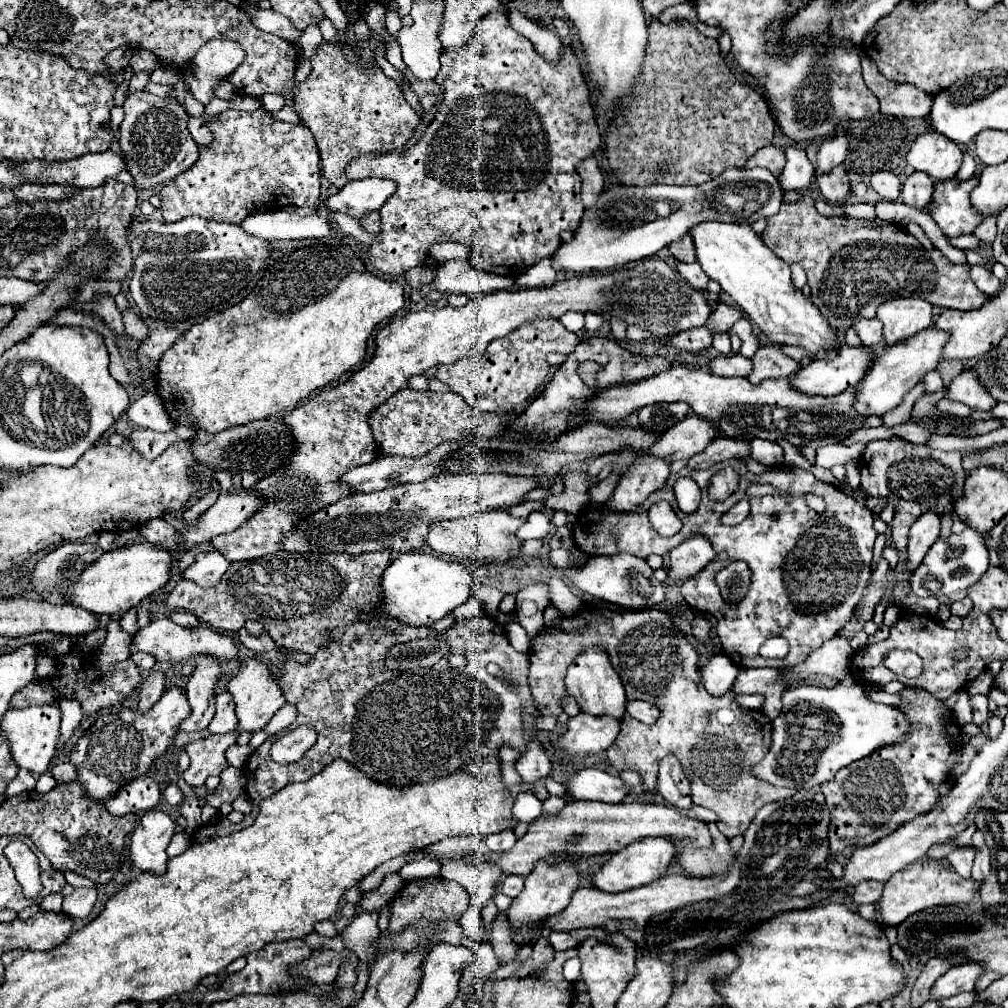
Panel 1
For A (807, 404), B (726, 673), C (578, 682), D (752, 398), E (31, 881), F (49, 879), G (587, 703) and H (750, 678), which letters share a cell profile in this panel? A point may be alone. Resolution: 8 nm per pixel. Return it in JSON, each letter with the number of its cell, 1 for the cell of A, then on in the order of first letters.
{"A":1,"B":2,"C":3,"D":1,"E":4,"F":5,"G":3,"H":6}

